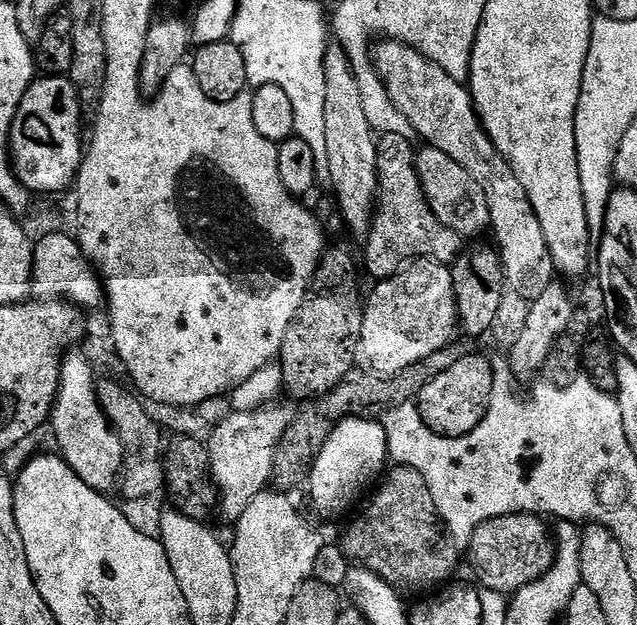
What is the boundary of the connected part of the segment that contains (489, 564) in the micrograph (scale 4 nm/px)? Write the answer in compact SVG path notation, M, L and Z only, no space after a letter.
M513 513L488 519L476 527L468 550L470 565L482 589L513 595L528 583L536 583L554 562L554 535L536 513Z

